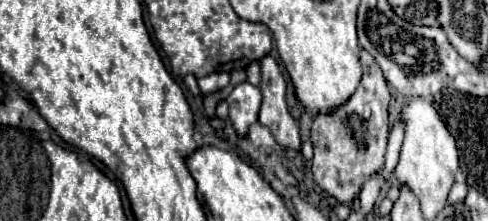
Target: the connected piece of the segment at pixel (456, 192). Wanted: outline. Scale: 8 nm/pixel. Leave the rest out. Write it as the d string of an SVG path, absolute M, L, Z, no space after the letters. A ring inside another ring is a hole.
M461 177L461 179L457 179L457 183L451 187L451 191L449 191L449 205L455 205L455 203L459 203L459 201L463 201L465 199L465 195L467 195L467 181Z

